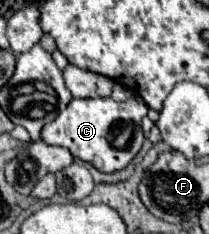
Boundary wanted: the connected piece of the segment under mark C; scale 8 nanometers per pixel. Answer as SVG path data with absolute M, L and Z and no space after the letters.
M130 96L126 102L114 102L112 98L74 98L54 122L42 130L42 140L52 146L68 148L74 158L90 162L100 172L122 170L142 148L144 134L140 120L148 108L140 96Z

